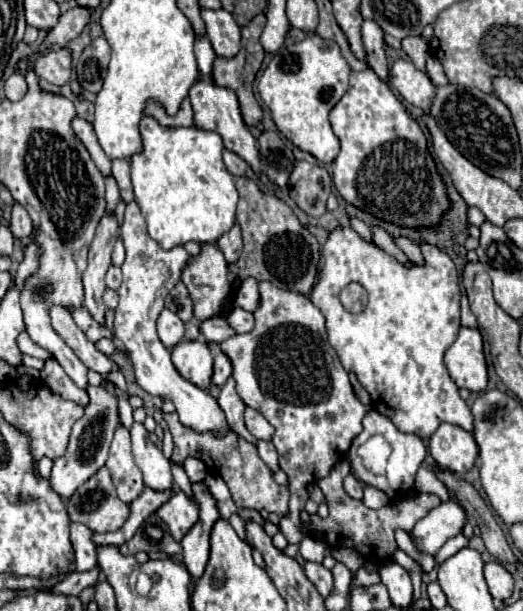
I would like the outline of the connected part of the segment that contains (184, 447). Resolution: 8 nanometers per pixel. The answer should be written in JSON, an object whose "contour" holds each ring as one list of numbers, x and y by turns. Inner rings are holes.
{"contour":[[177,412,165,414,163,418,167,420,167,426,173,434,173,444,175,444,171,460,183,462,183,458,187,458,187,456,201,458,209,472,219,474,225,480,237,508,267,510,267,512,277,512,279,516,283,516,287,512,289,490,287,490,287,486,277,486,277,482,273,480,273,472,257,456,257,448,253,444,243,440,233,430,227,430,223,436,217,436,215,432,201,434,201,432,189,428,189,426,181,424,181,420,177,418]]}

